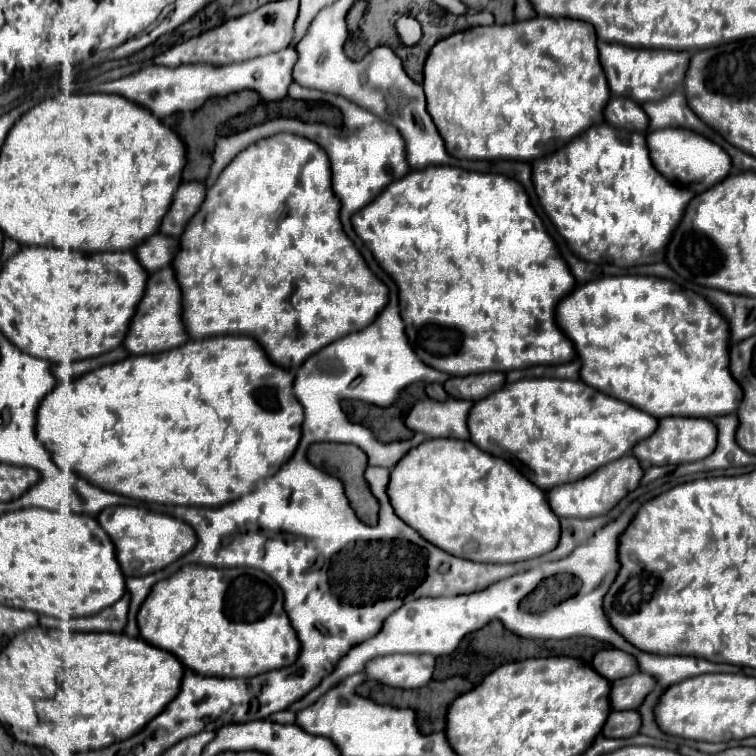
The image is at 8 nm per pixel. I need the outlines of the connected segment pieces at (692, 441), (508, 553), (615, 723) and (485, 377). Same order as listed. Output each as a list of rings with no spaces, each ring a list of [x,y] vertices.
[[[670,416],[660,420],[656,432],[636,444],[632,454],[640,460],[640,464],[652,464],[652,466],[662,466],[662,464],[688,464],[696,460],[708,458],[716,448],[716,424],[706,420],[706,418],[680,418],[680,416]]]
[[[424,440],[390,474],[388,496],[396,514],[420,536],[438,548],[484,562],[522,562],[554,550],[560,542],[560,520],[548,504],[548,496],[508,460],[480,450],[470,440]]]
[[[636,710],[630,712],[612,712],[602,728],[604,736],[612,738],[628,738],[638,734],[642,728],[642,718]]]
[[[484,372],[480,376],[456,376],[444,382],[444,390],[452,398],[466,398],[478,402],[494,392],[498,392],[506,384],[506,376],[502,372]]]

